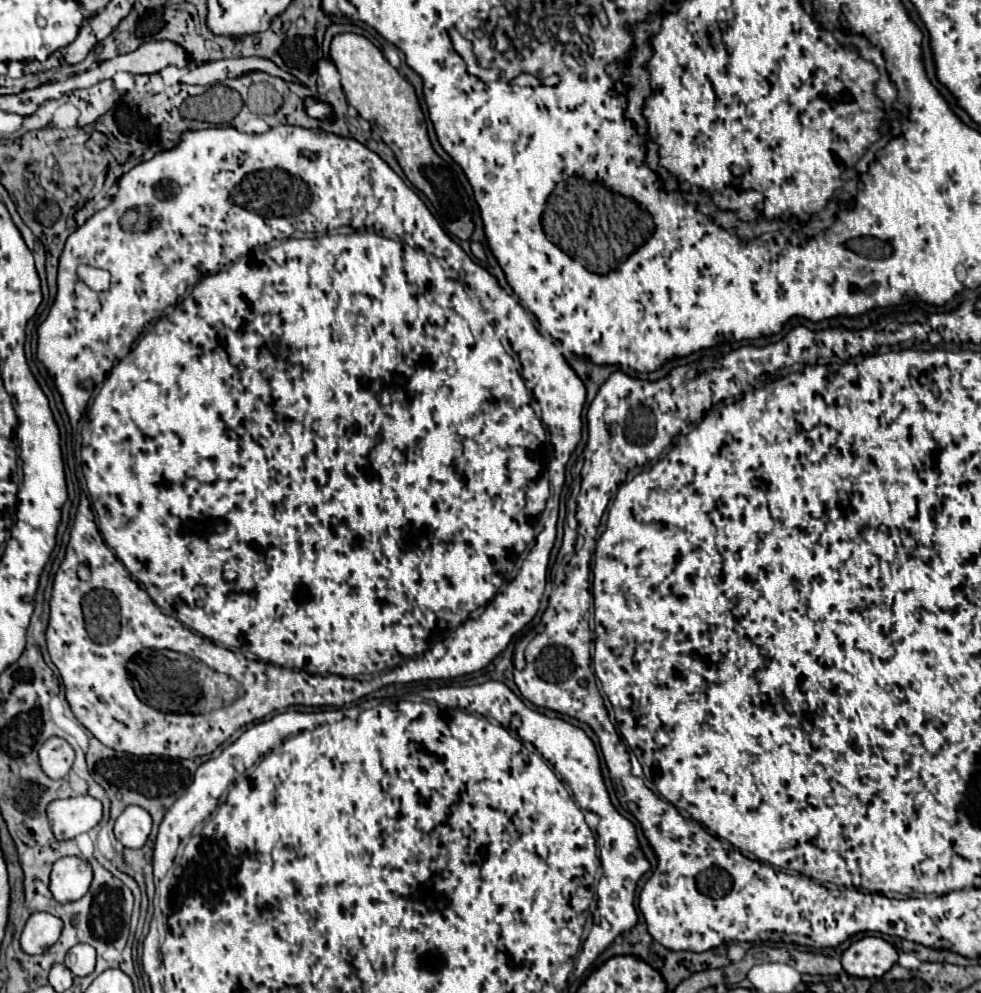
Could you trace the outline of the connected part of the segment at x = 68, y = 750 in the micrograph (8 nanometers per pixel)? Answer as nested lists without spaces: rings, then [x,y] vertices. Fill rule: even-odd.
[[[50,737],[40,747],[40,763],[46,775],[52,779],[62,779],[68,775],[72,763],[74,763],[74,749],[68,745],[62,737]]]

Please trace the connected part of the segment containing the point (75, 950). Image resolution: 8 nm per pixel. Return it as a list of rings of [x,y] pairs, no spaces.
[[[78,943],[74,945],[68,953],[66,953],[66,967],[78,975],[78,977],[84,977],[84,975],[90,975],[94,971],[94,963],[96,963],[96,951],[94,947],[86,945],[86,943]]]

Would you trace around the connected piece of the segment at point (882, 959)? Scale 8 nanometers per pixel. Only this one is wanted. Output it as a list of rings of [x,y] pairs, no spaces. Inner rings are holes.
[[[862,937],[842,953],[842,967],[856,977],[884,975],[898,961],[898,951],[882,937]]]

